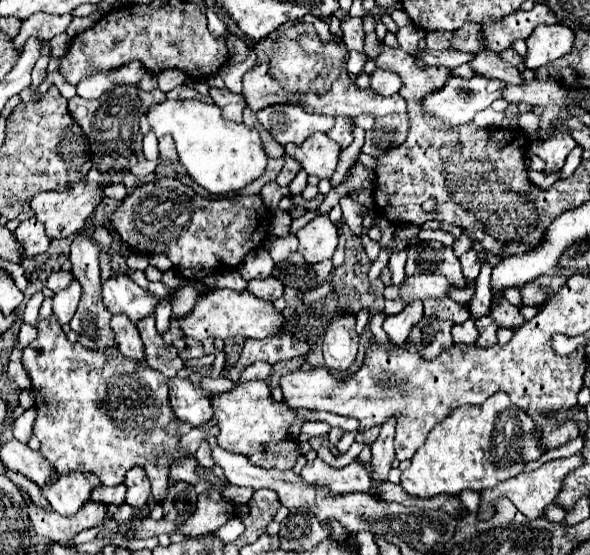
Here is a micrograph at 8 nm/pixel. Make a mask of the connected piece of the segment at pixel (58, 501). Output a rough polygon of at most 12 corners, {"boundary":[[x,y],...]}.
{"boundary":[[92,474],[60,476],[44,488],[54,512],[72,516],[100,486]]}

